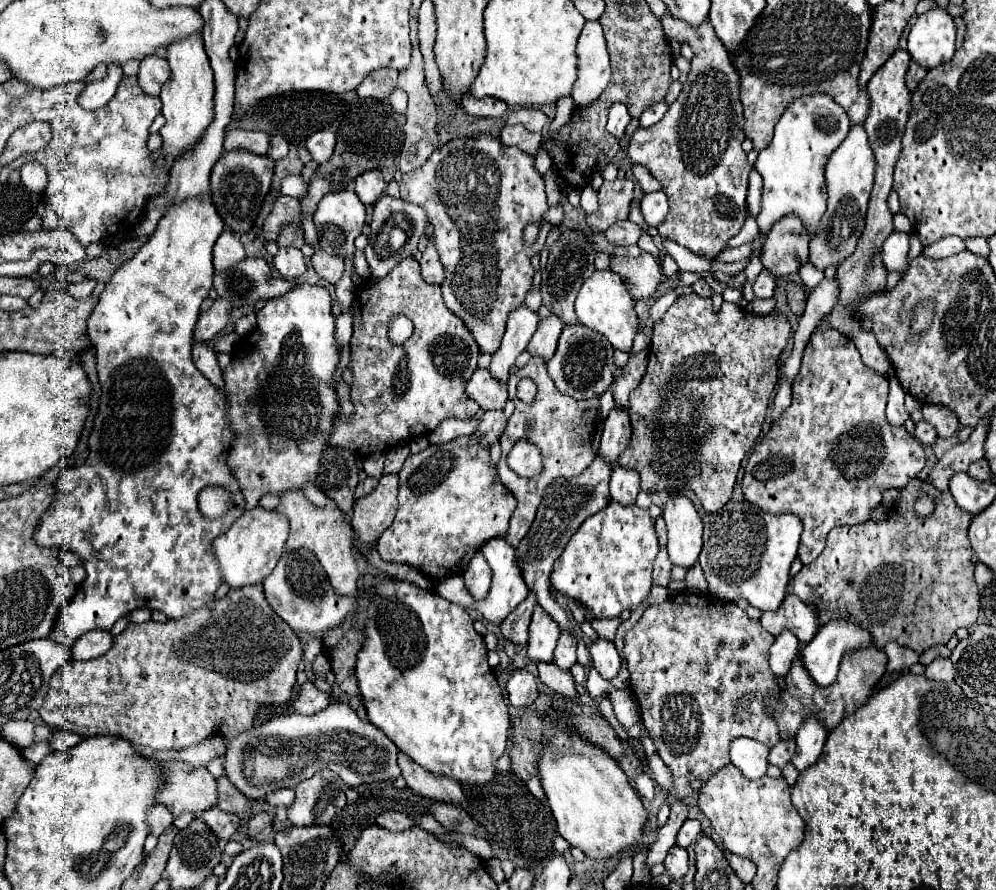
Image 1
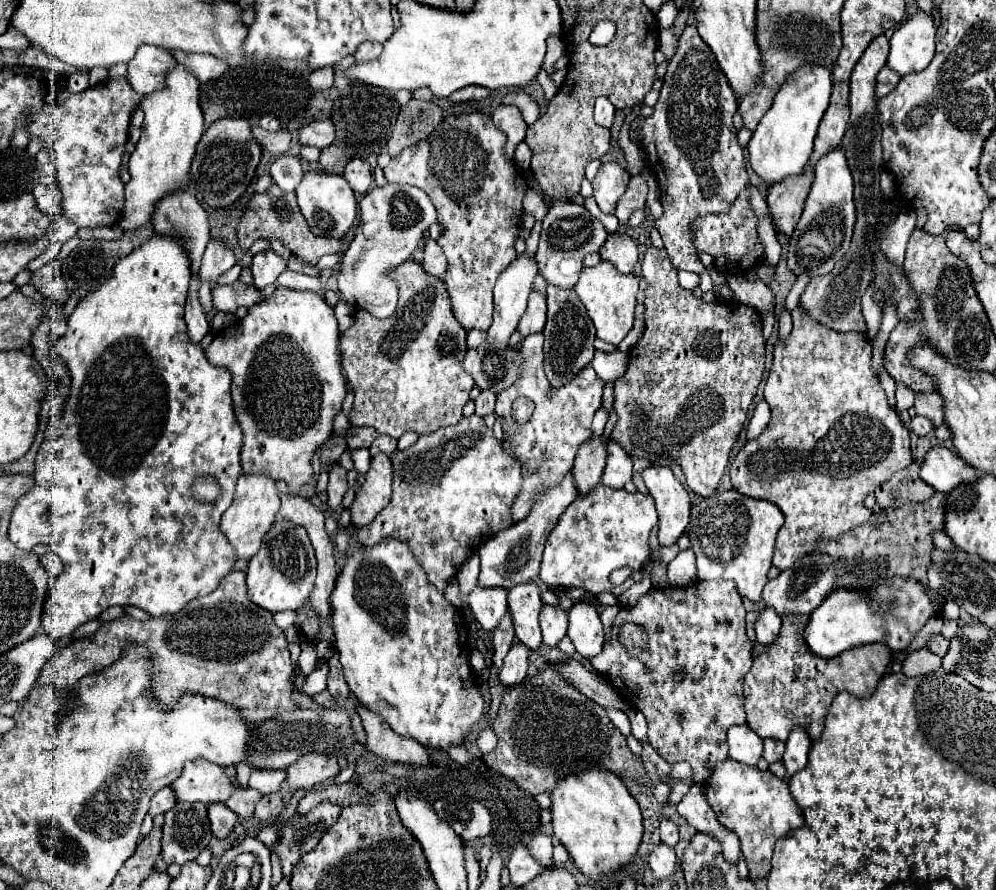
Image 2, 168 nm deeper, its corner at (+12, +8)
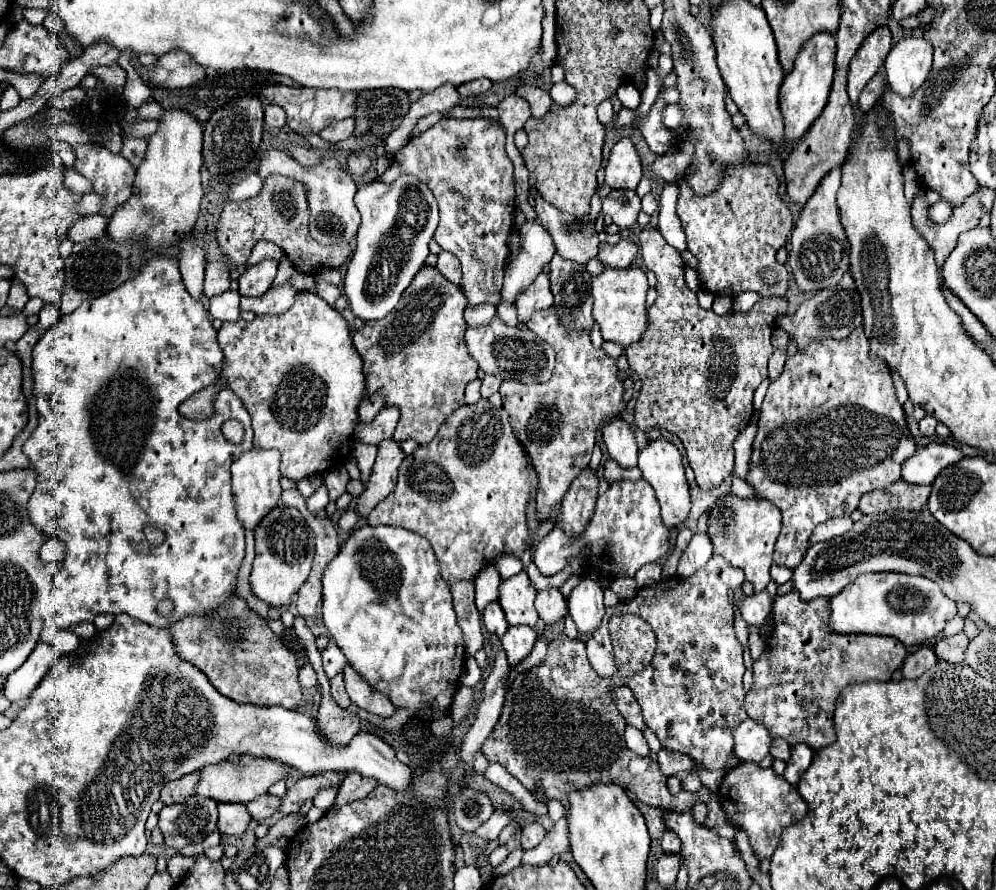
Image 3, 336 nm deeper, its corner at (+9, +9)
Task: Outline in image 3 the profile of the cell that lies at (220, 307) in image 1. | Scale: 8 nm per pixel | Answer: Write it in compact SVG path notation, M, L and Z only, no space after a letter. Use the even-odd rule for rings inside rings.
M285 284L283 288L271 288L267 290L261 298L241 298L241 310L249 310L257 316L261 314L283 314L287 312L287 308L293 306L295 296L301 290L295 288L293 284Z

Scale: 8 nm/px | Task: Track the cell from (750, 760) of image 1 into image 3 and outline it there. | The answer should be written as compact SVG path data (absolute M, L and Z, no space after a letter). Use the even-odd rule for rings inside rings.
M747 718L739 728L735 728L735 756L739 756L745 762L761 762L771 748L771 736L769 730Z

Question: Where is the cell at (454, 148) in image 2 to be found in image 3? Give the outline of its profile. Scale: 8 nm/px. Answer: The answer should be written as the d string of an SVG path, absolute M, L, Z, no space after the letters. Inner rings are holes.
M489 118L439 120L423 134L413 136L377 180L395 182L399 174L413 174L431 188L441 216L435 240L443 250L459 258L463 268L461 290L467 302L473 306L483 302L499 304L499 288L509 254L507 238L515 214L513 164L505 152L503 126Z

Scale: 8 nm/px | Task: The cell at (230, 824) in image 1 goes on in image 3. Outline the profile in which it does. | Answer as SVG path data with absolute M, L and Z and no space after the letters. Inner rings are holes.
M223 802L219 804L219 830L223 834L231 834L231 836L241 836L249 824L251 824L251 814L247 812L245 804L231 804L231 802Z

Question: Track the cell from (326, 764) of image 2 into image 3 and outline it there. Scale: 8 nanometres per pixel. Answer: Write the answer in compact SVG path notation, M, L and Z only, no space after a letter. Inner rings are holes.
M323 690L323 700L317 714L317 724L323 736L335 744L349 744L349 740L359 732L359 714L339 708L333 700L329 690Z

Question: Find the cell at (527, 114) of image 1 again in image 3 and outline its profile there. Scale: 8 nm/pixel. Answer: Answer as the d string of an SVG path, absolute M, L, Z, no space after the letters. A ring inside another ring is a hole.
M521 86L517 90L523 98L527 98L527 102L531 104L531 114L535 118L541 118L543 114L549 112L549 108L553 106L553 98L549 96L549 92L537 88L537 86Z

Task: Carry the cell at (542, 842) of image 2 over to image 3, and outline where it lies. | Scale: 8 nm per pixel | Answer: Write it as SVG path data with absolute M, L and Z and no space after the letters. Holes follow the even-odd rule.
M533 822L533 824L527 824L523 830L521 830L521 846L523 850L529 850L529 848L535 848L545 836L545 828L539 824L539 822Z

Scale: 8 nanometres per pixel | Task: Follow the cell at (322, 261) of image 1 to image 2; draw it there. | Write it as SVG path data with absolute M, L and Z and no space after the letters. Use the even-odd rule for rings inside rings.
M272 183L272 187L266 193L256 193L250 203L248 203L248 211L244 213L240 227L238 227L238 243L244 251L250 249L250 245L256 239L280 239L296 257L302 257L308 263L318 263L318 259L326 253L338 253L340 243L338 239L320 239L316 235L310 233L298 203L296 203L296 193L284 193L276 183Z

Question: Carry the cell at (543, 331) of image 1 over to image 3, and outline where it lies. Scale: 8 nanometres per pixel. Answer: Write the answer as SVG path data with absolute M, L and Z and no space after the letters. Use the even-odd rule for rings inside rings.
M541 272L531 286L527 286L515 300L517 304L517 314L519 320L525 322L527 316L531 316L531 312L535 310L543 310L549 308L553 304L553 294L551 294L551 286L549 286L549 276L545 272Z

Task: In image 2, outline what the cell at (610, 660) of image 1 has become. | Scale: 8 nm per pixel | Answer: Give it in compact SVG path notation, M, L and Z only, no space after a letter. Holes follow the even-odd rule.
M580 601L568 611L568 637L584 659L596 657L604 649L604 633L598 609Z

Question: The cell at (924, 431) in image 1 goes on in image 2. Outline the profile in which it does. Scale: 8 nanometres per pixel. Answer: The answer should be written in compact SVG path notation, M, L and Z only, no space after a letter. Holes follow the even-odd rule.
M916 415L916 417L912 417L912 421L910 421L910 429L912 429L916 435L924 437L924 435L928 435L928 433L934 429L934 425L932 425L932 421L930 421L928 417Z

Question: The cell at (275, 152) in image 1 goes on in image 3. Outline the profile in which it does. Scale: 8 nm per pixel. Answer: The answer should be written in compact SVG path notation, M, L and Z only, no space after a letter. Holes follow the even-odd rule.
M275 104L265 106L265 124L269 128L283 128L285 126L285 112L283 112L283 108L279 108Z

